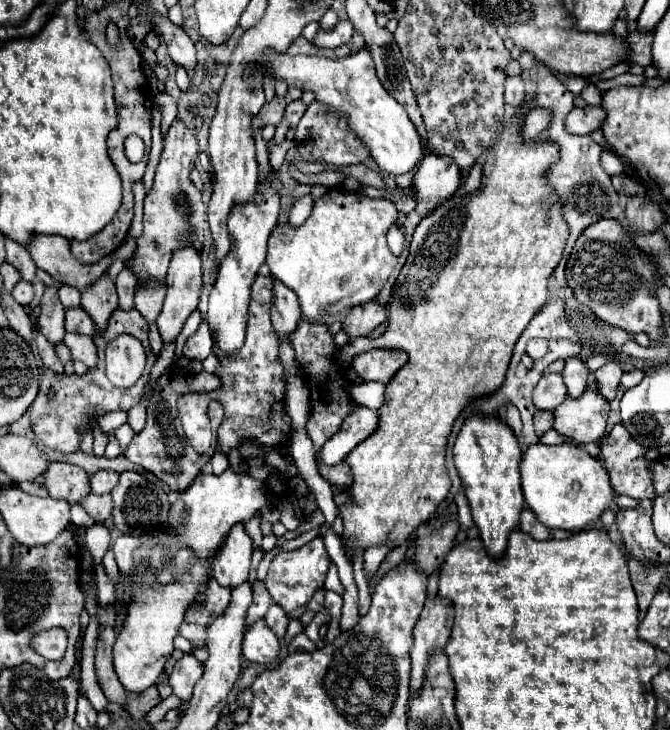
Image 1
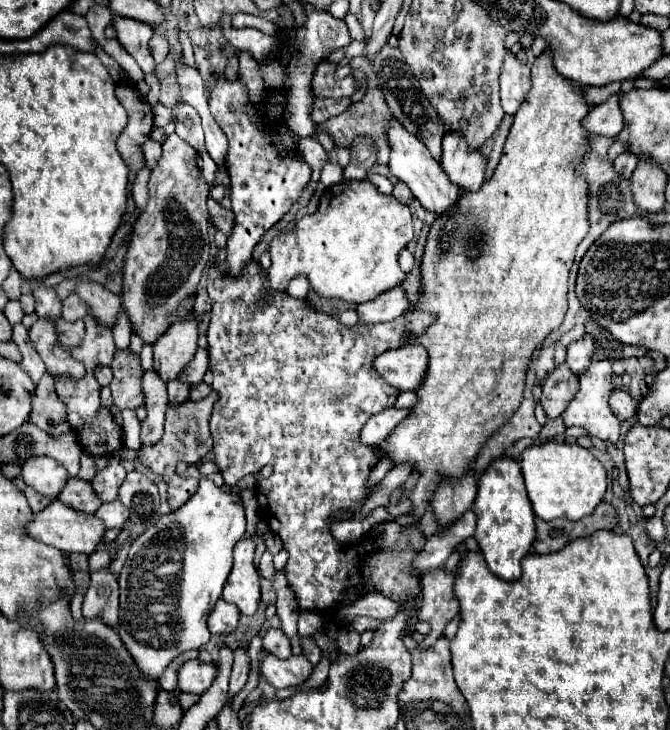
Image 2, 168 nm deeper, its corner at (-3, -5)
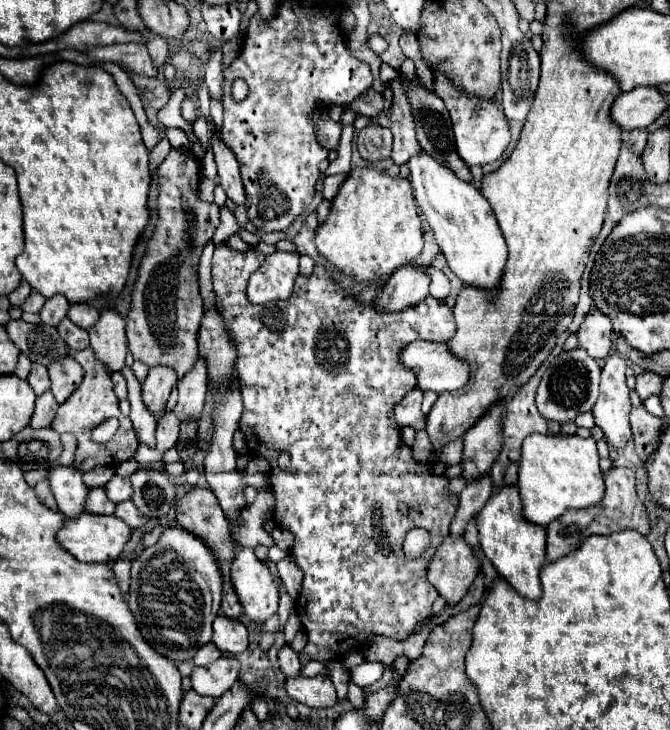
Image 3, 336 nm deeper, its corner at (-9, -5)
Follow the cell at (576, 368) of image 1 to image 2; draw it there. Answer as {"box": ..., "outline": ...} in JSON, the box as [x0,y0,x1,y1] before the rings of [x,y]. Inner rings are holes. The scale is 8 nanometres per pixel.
{"box":[567,335,595,373],"outline":[[[585,335],[567,347],[567,365],[575,373],[581,373],[593,361],[593,353],[595,353],[595,341],[591,335]]]}

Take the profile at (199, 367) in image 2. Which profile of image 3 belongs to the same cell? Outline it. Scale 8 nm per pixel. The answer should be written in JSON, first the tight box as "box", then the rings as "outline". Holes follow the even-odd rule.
{"box":[175,357,209,419],"outline":[[[199,357],[195,361],[193,369],[177,385],[179,401],[177,401],[175,413],[179,415],[179,419],[201,415],[201,409],[203,409],[203,403],[205,403],[205,397],[207,397],[207,389],[209,389],[207,365],[203,361],[205,359]]]}

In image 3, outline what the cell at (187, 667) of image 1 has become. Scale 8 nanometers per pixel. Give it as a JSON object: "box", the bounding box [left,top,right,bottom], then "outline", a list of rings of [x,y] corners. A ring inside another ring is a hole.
{"box":[191,657,239,697],"outline":[[[219,657],[215,663],[207,667],[193,667],[191,683],[193,683],[193,691],[197,691],[199,695],[219,697],[225,691],[229,691],[229,687],[233,687],[237,677],[239,677],[237,659]]]}

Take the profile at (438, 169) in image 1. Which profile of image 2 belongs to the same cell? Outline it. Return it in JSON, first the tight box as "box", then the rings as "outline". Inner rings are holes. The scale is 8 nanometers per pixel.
{"box":[441,131,487,191],"outline":[[[449,131],[443,139],[441,167],[455,185],[461,189],[477,191],[485,181],[487,157],[481,149],[471,149],[463,135]]]}

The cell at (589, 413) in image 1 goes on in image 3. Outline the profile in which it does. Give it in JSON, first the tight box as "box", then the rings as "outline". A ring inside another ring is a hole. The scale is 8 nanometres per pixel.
{"box":[593,355,631,449],"outline":[[[609,355],[607,363],[601,371],[601,387],[599,399],[593,407],[595,425],[603,429],[605,439],[611,447],[621,449],[631,439],[631,427],[627,419],[629,389],[625,381],[627,361],[619,355]]]}

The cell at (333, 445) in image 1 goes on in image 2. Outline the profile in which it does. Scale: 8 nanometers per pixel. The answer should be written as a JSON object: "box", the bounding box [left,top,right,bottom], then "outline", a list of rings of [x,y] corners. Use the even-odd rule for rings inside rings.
{"box":[361,407,411,445],"outline":[[[389,407],[377,415],[371,415],[371,419],[365,423],[363,431],[361,431],[361,443],[365,445],[377,445],[383,443],[391,431],[405,419],[405,415],[409,415],[411,409],[397,409],[397,407]]]}

